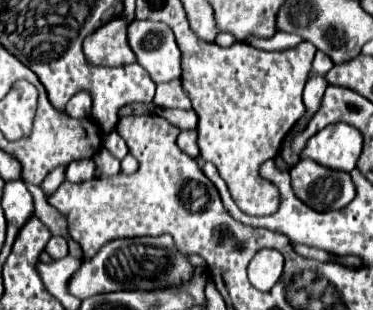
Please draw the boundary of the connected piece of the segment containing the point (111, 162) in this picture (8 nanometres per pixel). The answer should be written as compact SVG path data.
M101 148L95 160L95 176L115 176L120 172L120 161L113 157L105 148Z

